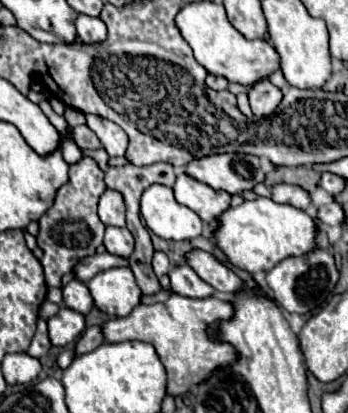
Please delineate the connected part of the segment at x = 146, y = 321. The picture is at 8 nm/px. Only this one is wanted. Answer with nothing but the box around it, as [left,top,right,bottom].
[102,293,236,397]

